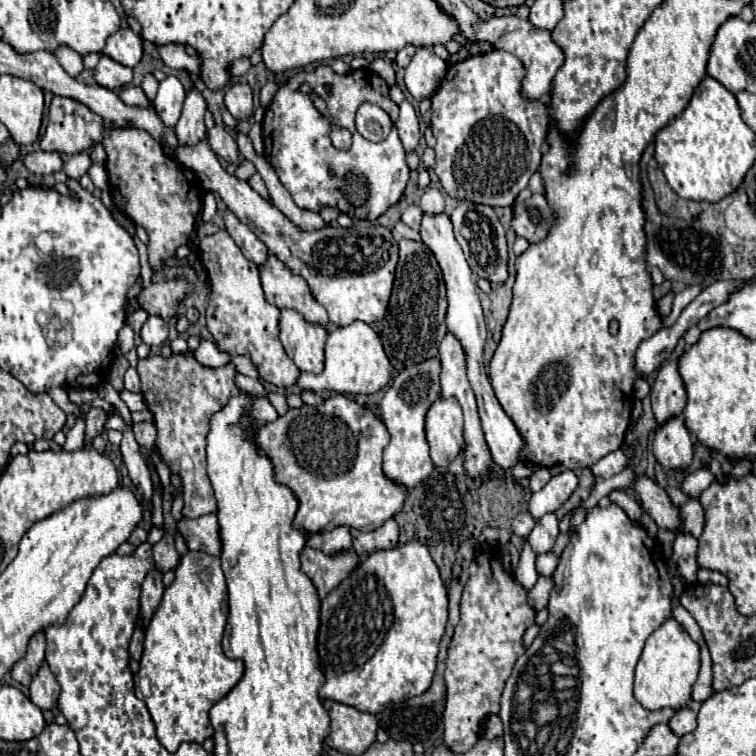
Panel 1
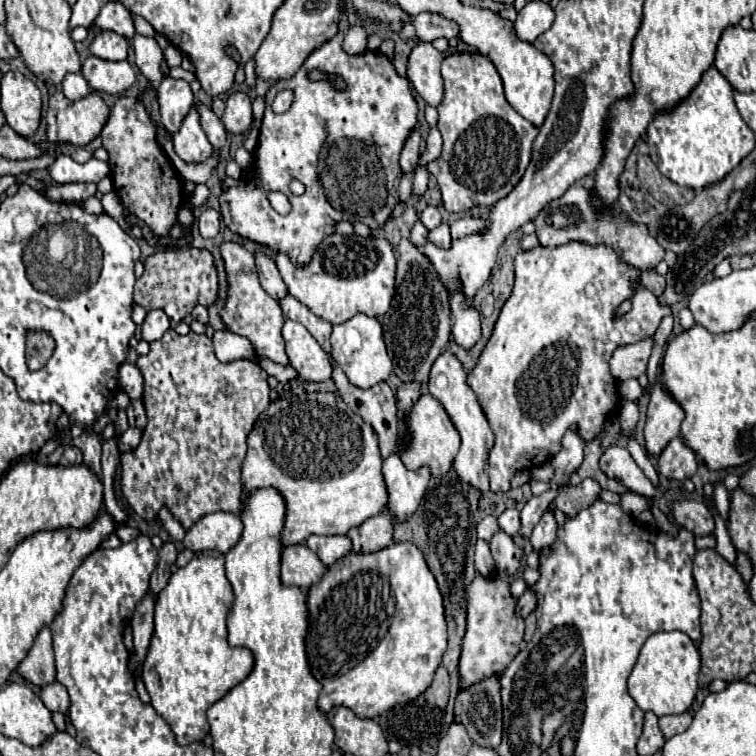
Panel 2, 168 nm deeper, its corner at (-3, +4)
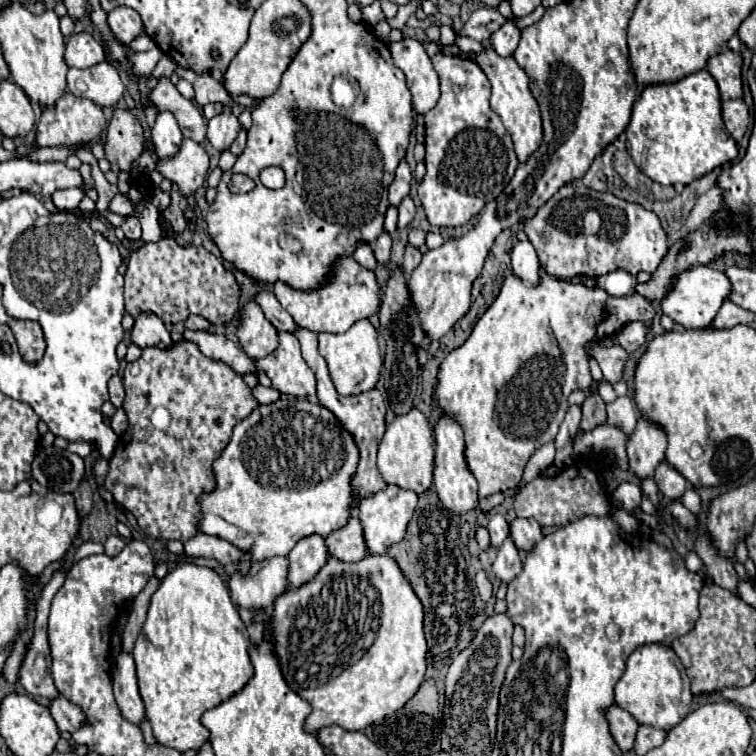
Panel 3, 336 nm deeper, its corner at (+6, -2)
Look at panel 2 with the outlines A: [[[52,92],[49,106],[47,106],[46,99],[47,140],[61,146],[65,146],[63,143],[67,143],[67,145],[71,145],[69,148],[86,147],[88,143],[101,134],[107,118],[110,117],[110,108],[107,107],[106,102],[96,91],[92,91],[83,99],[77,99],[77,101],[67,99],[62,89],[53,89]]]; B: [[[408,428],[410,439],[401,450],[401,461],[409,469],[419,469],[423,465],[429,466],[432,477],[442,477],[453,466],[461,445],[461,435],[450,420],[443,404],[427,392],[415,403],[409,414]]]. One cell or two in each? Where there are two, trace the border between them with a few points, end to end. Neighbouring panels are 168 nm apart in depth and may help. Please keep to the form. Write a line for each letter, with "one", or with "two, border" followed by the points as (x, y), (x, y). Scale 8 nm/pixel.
A: one
B: one

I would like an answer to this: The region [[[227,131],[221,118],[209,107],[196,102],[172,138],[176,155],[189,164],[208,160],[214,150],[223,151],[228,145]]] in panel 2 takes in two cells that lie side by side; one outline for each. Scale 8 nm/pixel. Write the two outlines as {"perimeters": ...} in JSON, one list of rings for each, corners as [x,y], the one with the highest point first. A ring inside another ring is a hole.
{"perimeters":[[[[196,102],[195,106],[199,111],[199,116],[201,116],[201,125],[207,140],[209,140],[214,150],[223,151],[223,145],[226,145],[226,147],[228,145],[228,132],[225,130],[225,124],[222,124],[221,118],[217,117],[209,107],[205,107],[198,102]]],[[[196,106],[189,110],[181,127],[171,138],[171,146],[176,155],[189,164],[206,161],[214,153],[214,148],[203,131],[201,116],[199,116]]]]}

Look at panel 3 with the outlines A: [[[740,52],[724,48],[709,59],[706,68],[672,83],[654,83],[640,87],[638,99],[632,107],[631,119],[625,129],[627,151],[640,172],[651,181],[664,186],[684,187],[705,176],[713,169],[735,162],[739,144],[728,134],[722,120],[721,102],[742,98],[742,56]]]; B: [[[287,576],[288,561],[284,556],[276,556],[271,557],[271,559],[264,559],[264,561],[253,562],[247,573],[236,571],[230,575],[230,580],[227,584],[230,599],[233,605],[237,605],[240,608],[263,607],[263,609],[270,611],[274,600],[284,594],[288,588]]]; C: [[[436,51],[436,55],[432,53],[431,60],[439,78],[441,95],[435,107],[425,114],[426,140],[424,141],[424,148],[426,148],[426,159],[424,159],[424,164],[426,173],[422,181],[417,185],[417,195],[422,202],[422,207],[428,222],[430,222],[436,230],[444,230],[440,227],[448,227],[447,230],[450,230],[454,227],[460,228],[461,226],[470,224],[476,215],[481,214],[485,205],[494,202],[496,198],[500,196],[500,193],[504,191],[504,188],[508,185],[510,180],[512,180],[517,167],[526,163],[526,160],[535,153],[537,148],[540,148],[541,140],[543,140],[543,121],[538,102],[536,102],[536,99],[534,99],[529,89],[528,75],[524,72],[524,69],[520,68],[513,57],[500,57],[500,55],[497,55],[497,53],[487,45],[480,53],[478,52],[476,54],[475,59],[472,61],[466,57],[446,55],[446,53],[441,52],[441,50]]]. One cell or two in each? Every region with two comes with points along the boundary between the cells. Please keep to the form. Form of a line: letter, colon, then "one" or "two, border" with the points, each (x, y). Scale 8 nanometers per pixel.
A: two, border (706, 68), (717, 84), (721, 101)
B: one
C: two, border (474, 59), (490, 84), (489, 106), (497, 114), (509, 134), (515, 157), (520, 164)

